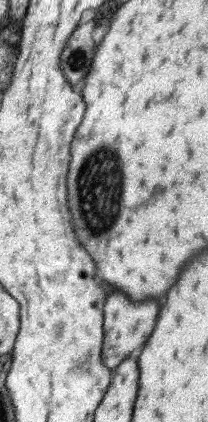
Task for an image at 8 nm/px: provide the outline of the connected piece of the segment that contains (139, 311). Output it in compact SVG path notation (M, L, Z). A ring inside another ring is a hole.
M120 292L110 294L102 308L102 350L100 350L102 365L114 370L124 357L140 349L154 328L157 314L158 302L156 300L130 302L126 294L120 294Z

